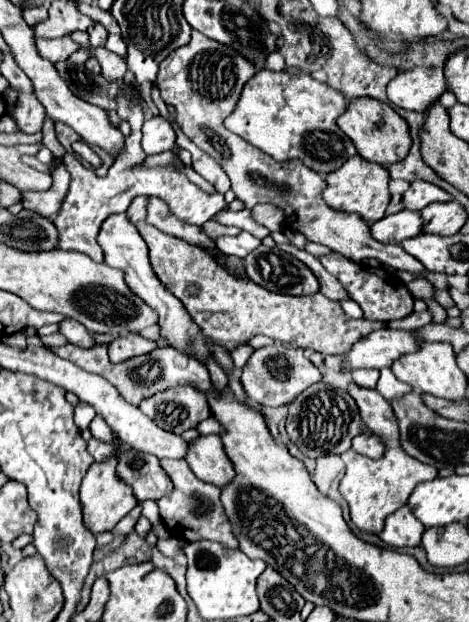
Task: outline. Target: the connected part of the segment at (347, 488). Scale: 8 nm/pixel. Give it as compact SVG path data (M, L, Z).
M400 445L394 449L388 449L380 459L368 459L348 449L346 453L342 453L342 461L346 463L346 475L340 481L340 493L350 505L352 521L360 529L370 533L380 533L384 529L386 517L408 501L416 485L438 477L436 467L424 465L414 457L408 457L408 453L404 453Z

